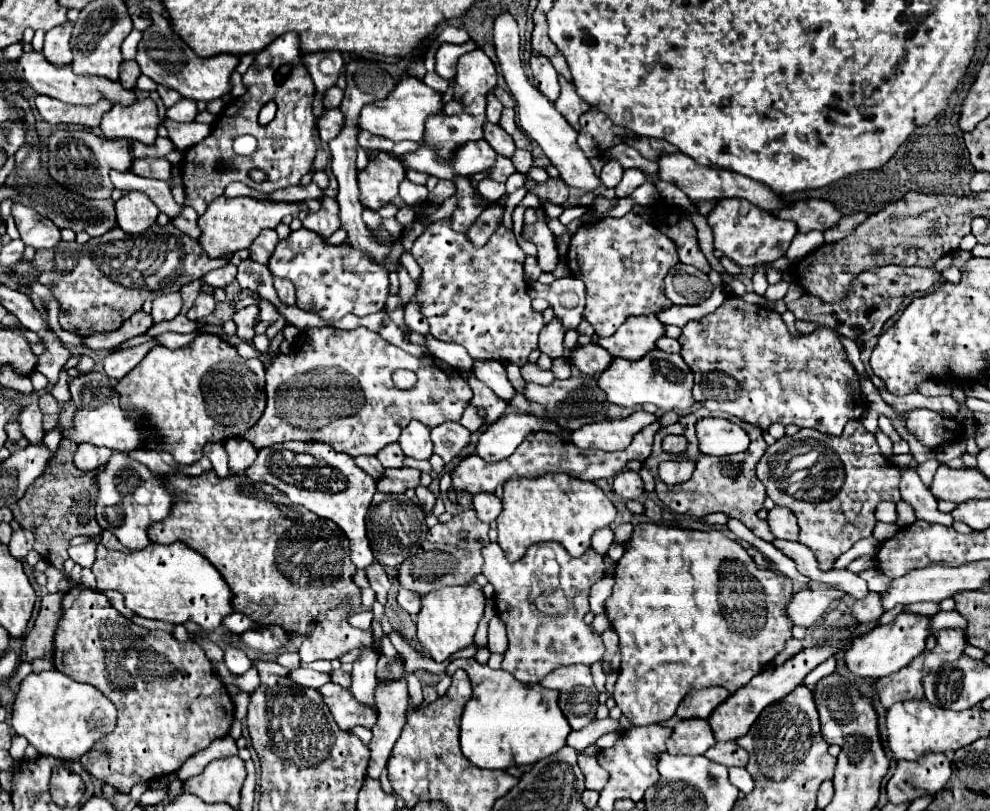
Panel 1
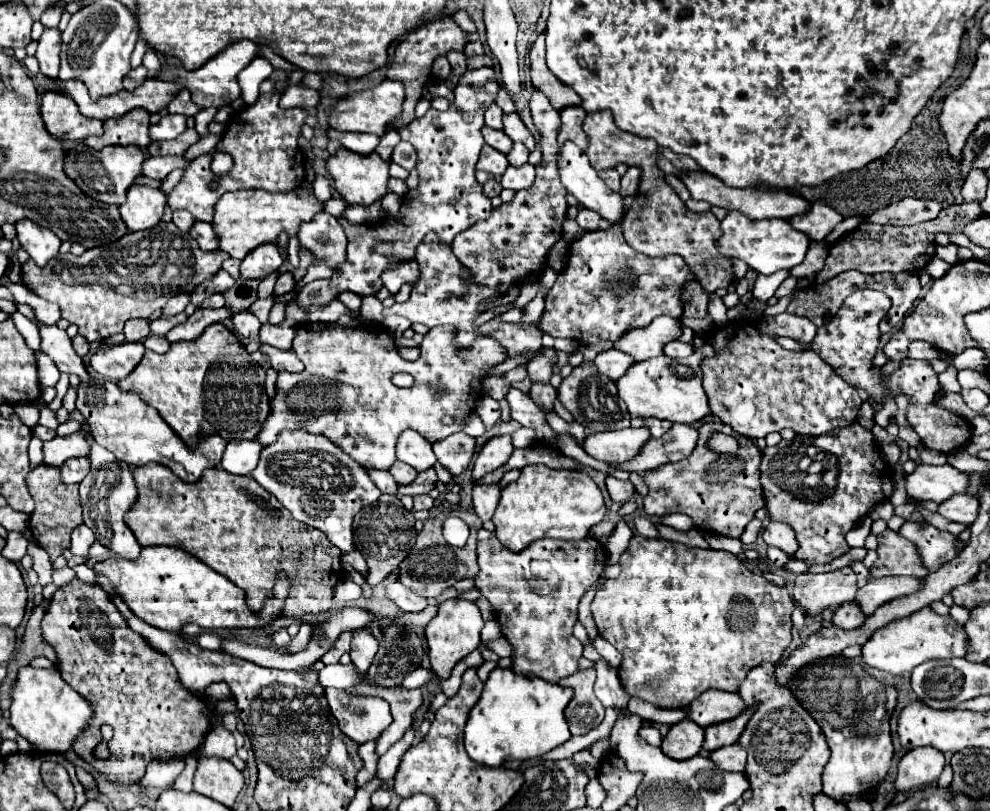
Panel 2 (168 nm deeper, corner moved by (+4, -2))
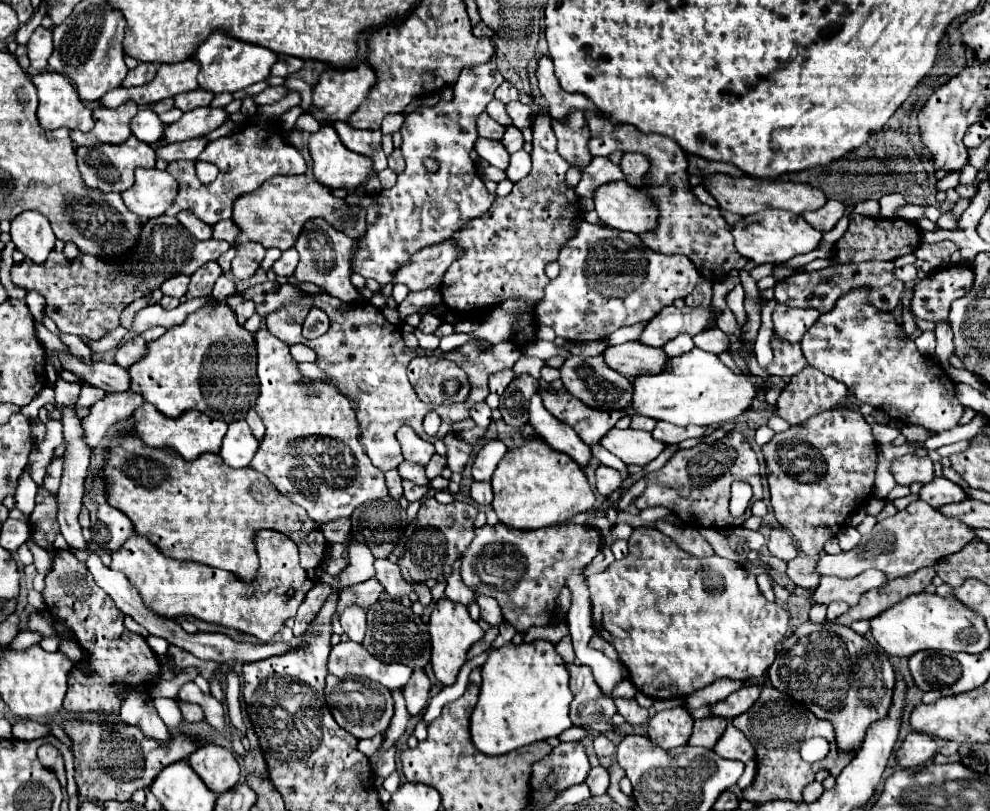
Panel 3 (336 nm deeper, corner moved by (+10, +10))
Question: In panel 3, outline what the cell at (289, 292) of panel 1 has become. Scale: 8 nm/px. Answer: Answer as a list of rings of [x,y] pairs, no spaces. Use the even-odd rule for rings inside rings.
[[[292,247],[292,249],[288,249],[288,251],[282,253],[282,257],[274,263],[272,269],[274,269],[274,273],[276,273],[278,277],[288,277],[288,275],[294,273],[296,263],[298,263],[298,251]]]

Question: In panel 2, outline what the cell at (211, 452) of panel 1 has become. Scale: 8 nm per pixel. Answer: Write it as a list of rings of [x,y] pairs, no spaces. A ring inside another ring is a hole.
[[[94,379],[88,383],[80,383],[76,407],[88,421],[94,439],[102,447],[112,451],[116,455],[116,459],[130,463],[130,465],[144,465],[144,463],[154,461],[154,463],[170,467],[182,481],[184,479],[196,481],[196,479],[200,479],[204,469],[218,467],[222,453],[226,449],[226,443],[228,443],[220,435],[208,435],[208,437],[204,435],[198,441],[198,447],[190,449],[168,427],[168,423],[164,423],[164,419],[152,407],[148,407],[136,393],[124,393],[124,391],[120,391],[118,385],[114,385],[110,381]]]

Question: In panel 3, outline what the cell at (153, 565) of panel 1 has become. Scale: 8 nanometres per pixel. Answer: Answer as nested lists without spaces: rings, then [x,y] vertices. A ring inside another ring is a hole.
[[[260,531],[256,533],[256,549],[260,567],[252,583],[242,583],[236,575],[222,569],[166,557],[142,535],[132,535],[118,551],[112,551],[110,569],[122,571],[138,589],[144,605],[162,617],[196,617],[208,623],[218,623],[242,633],[250,633],[262,643],[268,643],[272,635],[282,629],[286,619],[296,617],[298,605],[314,587],[314,583],[300,567],[296,543],[286,535],[278,531]],[[296,585],[298,589],[294,595],[288,597],[288,589]]]

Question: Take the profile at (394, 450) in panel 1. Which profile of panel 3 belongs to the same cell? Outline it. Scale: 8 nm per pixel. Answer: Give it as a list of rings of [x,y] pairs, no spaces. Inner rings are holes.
[[[402,461],[398,465],[398,473],[400,473],[402,479],[408,479],[408,481],[412,481],[416,485],[430,485],[430,481],[424,475],[424,467],[418,467],[418,465],[410,463],[410,461]]]

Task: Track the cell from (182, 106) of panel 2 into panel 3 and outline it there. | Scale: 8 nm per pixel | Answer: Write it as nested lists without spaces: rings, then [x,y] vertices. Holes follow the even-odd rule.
[[[194,89],[194,91],[186,91],[174,97],[174,105],[182,111],[192,111],[198,107],[208,107],[210,101],[214,99],[214,95],[210,91],[204,89]]]

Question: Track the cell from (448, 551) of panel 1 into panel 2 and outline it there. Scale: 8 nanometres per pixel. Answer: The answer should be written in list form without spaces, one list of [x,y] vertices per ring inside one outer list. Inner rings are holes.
[[[458,511],[458,517],[464,519],[470,527],[470,537],[468,537],[466,547],[458,549],[458,547],[448,545],[442,537],[442,521],[446,519],[446,515],[448,513],[438,513],[436,517],[430,517],[424,521],[424,529],[416,537],[416,545],[412,549],[412,555],[408,555],[408,559],[404,559],[404,563],[400,563],[400,581],[424,597],[438,597],[444,589],[452,587],[458,579],[474,577],[478,571],[476,533],[482,527],[480,517],[474,511]]]

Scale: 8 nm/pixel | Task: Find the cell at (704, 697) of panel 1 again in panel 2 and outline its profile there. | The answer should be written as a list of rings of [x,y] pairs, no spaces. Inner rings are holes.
[[[704,691],[696,703],[690,703],[690,719],[698,723],[700,727],[716,725],[730,721],[746,711],[744,701],[736,693],[724,693],[724,691]]]

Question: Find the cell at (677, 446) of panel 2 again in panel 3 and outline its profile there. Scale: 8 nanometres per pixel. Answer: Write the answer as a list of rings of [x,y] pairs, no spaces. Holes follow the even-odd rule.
[[[658,421],[656,429],[652,431],[652,437],[666,443],[666,445],[676,445],[684,439],[690,437],[702,437],[706,433],[706,427],[700,425],[690,425],[690,427],[678,427],[674,423],[666,423],[666,421]]]

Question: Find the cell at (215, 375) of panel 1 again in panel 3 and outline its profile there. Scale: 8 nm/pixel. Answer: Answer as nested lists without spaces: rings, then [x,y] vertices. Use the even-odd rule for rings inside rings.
[[[226,303],[206,305],[186,317],[182,325],[168,329],[160,339],[150,341],[146,355],[136,361],[130,373],[130,389],[140,393],[166,417],[180,417],[188,409],[204,411],[226,423],[244,419],[260,395],[256,375],[256,345],[252,333],[236,323],[232,309]],[[248,385],[248,395],[230,393],[230,387]]]

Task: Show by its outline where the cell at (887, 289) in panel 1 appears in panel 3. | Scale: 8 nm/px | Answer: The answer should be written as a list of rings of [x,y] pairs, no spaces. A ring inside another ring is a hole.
[[[862,261],[862,263],[844,263],[844,265],[820,269],[820,271],[810,271],[810,273],[804,271],[804,273],[792,275],[790,279],[778,281],[774,291],[776,291],[778,303],[786,303],[790,307],[810,307],[820,313],[826,313],[834,307],[838,295],[848,293],[850,289],[856,289],[860,285],[866,285],[872,289],[870,301],[874,303],[876,309],[886,311],[886,313],[892,313],[898,307],[898,303],[902,301],[902,293],[906,289],[904,283],[894,275],[894,263]]]

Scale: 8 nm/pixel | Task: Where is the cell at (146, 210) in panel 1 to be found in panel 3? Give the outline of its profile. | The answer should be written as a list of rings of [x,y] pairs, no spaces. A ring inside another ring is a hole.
[[[138,169],[134,185],[122,193],[124,205],[142,219],[162,215],[174,201],[178,181],[166,171]]]

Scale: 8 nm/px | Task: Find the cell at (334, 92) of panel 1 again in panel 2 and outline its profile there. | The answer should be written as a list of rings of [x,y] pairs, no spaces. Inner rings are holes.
[[[294,85],[294,87],[288,87],[282,97],[280,97],[280,109],[292,109],[292,107],[316,107],[320,101],[320,95],[318,91],[314,89],[306,89],[306,87],[300,87],[300,85]]]

